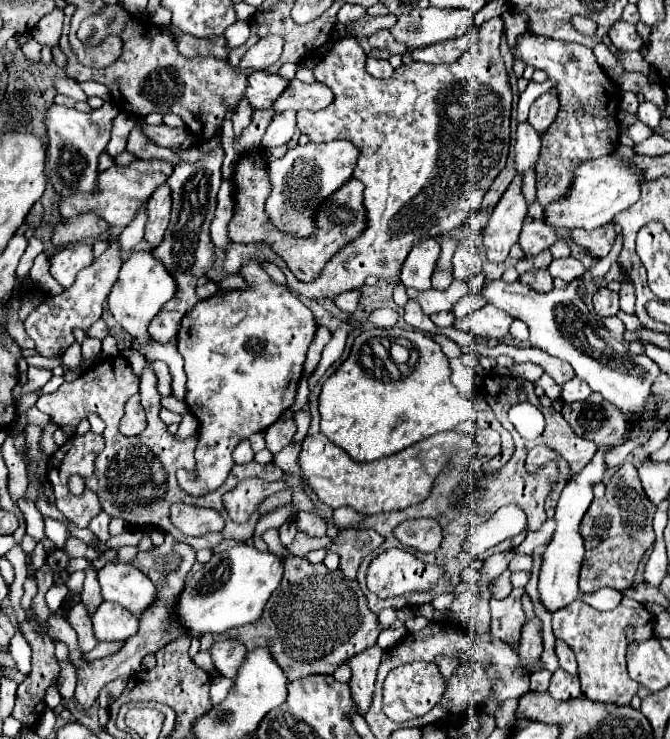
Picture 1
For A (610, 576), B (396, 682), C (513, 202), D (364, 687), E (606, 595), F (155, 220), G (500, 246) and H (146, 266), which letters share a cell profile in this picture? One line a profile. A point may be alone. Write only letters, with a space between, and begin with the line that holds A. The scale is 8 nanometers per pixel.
A
B
C G
D
E
F
H

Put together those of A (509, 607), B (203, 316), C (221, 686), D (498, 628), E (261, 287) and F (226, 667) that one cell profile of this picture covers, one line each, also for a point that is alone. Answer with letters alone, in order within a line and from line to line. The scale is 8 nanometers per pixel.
A D
B E
C
F

